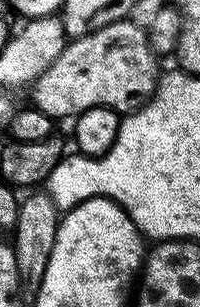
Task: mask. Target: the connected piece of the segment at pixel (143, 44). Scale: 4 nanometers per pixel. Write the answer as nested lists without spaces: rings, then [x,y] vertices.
[[[126,17],[111,25],[103,25],[103,29],[95,29],[90,35],[69,39],[63,53],[59,53],[53,64],[39,76],[36,83],[32,84],[32,106],[38,107],[55,121],[82,115],[92,107],[106,107],[118,113],[132,113],[139,110],[153,96],[153,90],[157,88],[159,56],[149,43],[146,28],[142,24],[140,27],[139,24],[132,23],[131,20],[132,18]]]

